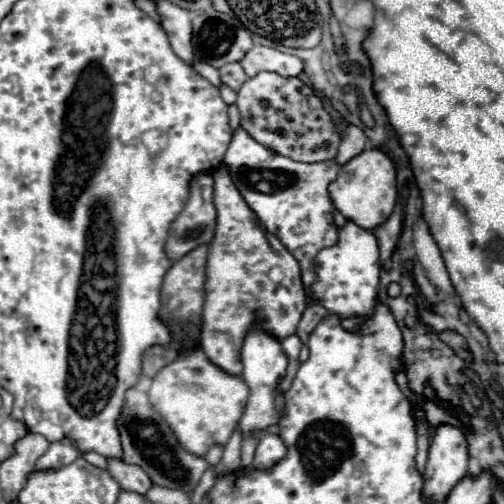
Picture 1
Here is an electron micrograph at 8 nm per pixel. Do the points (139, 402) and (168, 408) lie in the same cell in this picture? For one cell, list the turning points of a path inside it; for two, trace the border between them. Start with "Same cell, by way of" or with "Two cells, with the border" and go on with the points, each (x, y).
Two cells, with the border (147, 389), (151, 404), (169, 423), (170, 429), (175, 433), (181, 446), (190, 453), (203, 457)

